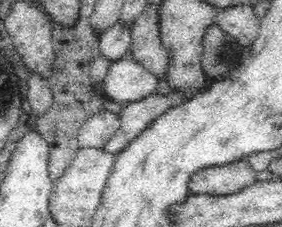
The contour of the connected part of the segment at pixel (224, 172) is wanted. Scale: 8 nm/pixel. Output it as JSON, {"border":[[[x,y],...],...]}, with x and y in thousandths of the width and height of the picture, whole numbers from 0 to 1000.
{"border":[[[872,700],[699,749],[670,793],[670,846],[805,859],[851,846],[911,802],[911,767]]]}

